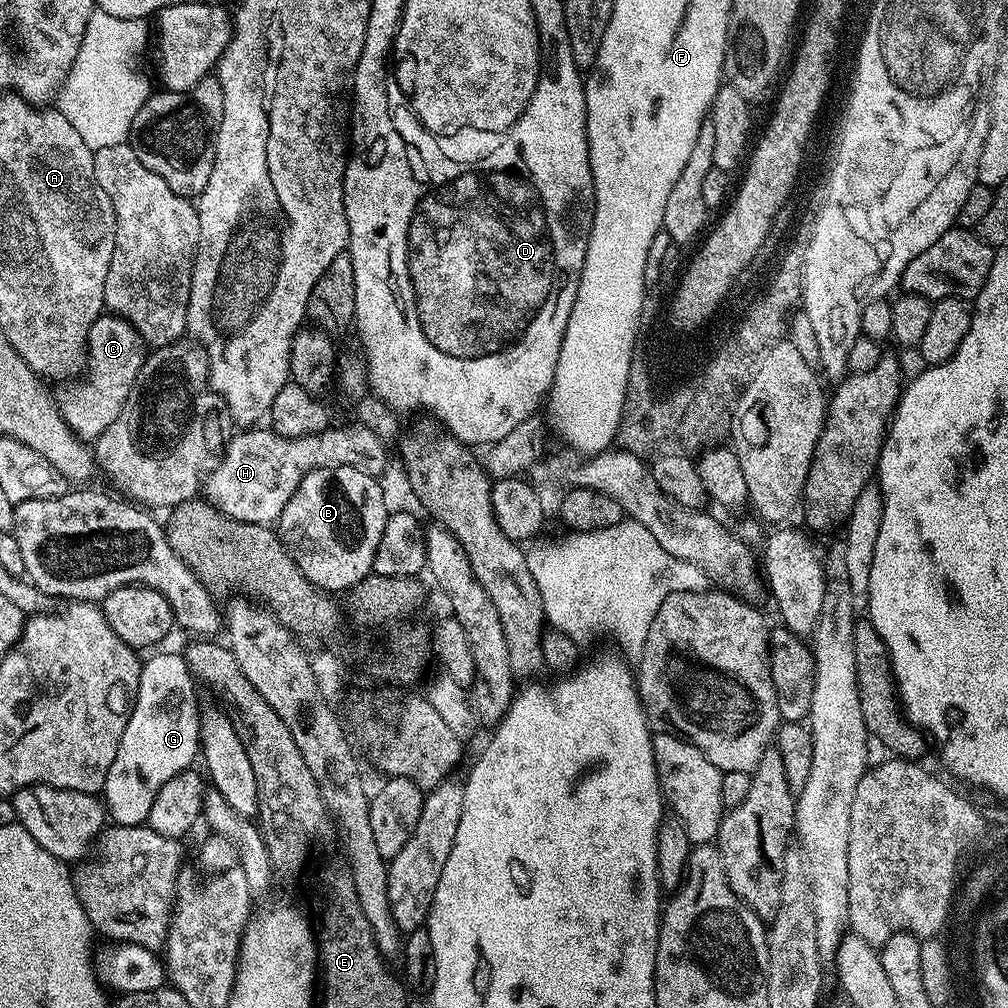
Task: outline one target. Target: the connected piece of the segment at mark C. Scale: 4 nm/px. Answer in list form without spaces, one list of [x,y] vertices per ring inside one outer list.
[[[101,314],[88,331],[86,371],[80,385],[64,382],[55,389],[54,399],[66,426],[85,442],[94,442],[122,414],[126,398],[130,398],[138,374],[144,365],[146,345],[140,335],[121,316]]]

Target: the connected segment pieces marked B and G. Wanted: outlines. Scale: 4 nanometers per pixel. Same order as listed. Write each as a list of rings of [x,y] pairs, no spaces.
[[[350,466],[315,468],[310,474],[306,474],[306,478],[302,478],[298,490],[286,504],[286,510],[282,510],[278,521],[278,535],[294,558],[298,570],[302,570],[302,574],[306,574],[306,578],[310,578],[316,588],[329,594],[340,594],[370,576],[374,550],[378,550],[382,530],[386,530],[390,515],[390,507],[384,501],[380,483],[377,477]]]
[[[181,654],[155,655],[154,657],[147,657],[147,659],[141,663],[136,704],[132,708],[130,718],[126,722],[126,730],[122,730],[122,742],[118,742],[118,754],[114,754],[114,766],[110,766],[110,774],[106,774],[106,782],[104,783],[104,791],[102,793],[102,803],[113,825],[147,825],[148,815],[154,806],[154,802],[158,798],[158,794],[162,790],[162,786],[166,786],[166,782],[170,782],[170,778],[174,778],[178,774],[189,771],[189,769],[195,765],[192,764],[195,760],[197,763],[198,757],[200,756],[200,713],[202,710],[200,706],[196,706],[196,688],[198,689],[197,681],[194,679],[187,662]]]

